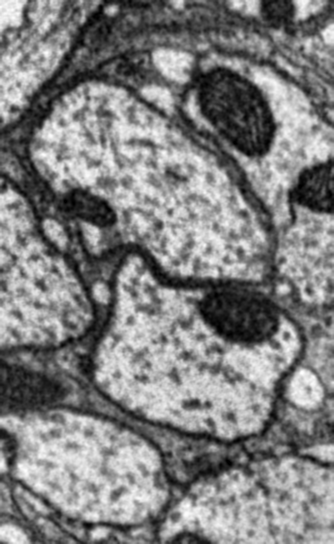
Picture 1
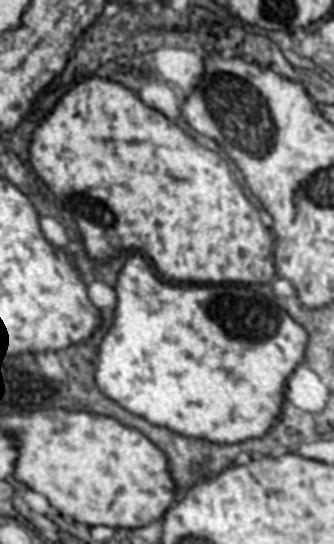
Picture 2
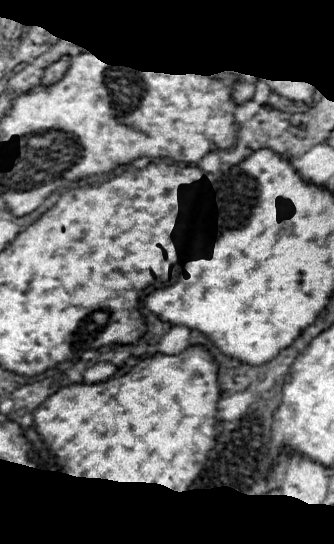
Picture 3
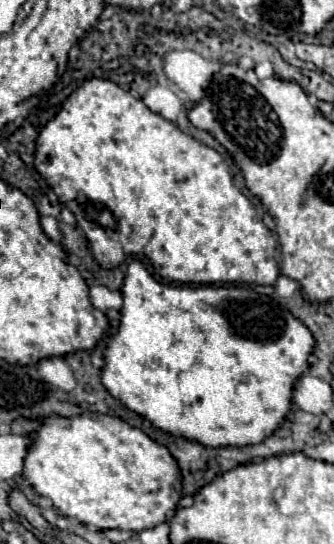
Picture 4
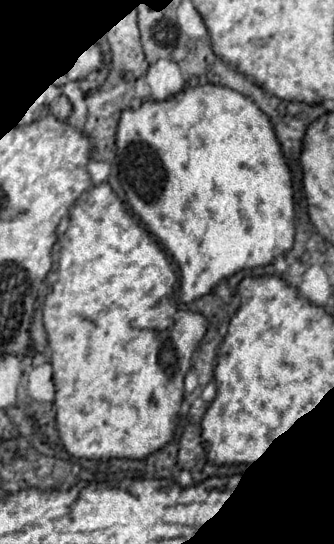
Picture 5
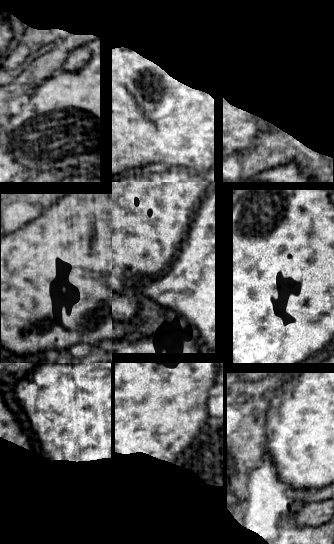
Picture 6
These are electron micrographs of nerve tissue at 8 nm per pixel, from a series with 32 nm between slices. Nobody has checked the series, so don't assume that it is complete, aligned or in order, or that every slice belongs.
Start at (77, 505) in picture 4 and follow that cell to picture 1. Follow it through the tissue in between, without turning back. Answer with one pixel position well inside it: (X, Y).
(90, 468)

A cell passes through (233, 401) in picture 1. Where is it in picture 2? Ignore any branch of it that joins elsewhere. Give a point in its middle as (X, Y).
(213, 363)

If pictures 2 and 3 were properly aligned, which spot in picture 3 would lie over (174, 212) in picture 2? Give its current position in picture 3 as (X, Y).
(111, 250)

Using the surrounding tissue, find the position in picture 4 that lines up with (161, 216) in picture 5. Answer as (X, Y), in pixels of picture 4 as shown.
(213, 304)

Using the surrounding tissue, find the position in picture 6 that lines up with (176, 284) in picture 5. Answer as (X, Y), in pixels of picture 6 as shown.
(152, 276)

